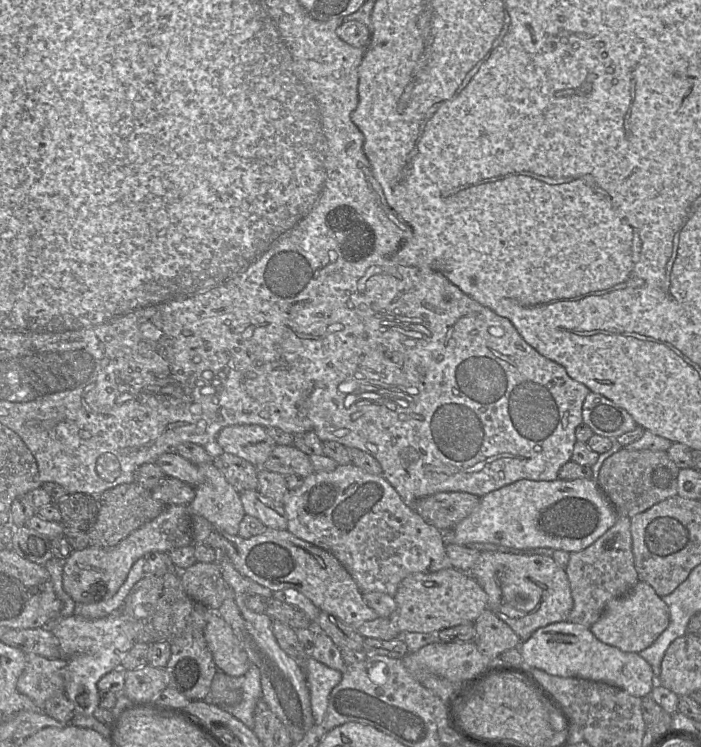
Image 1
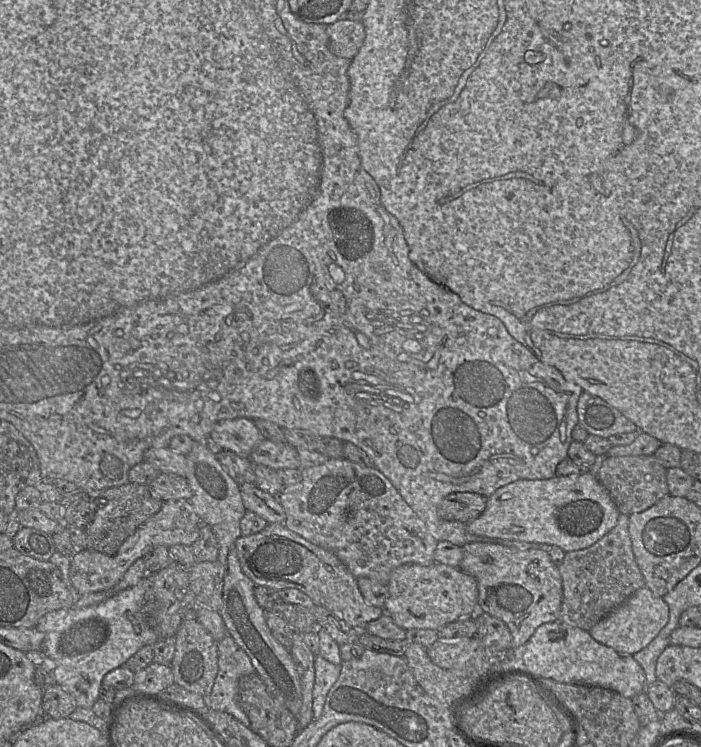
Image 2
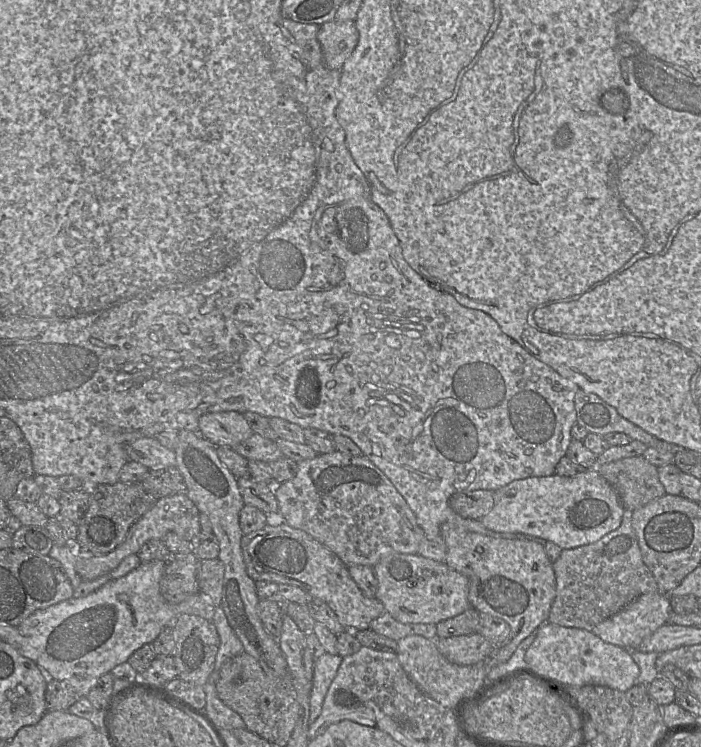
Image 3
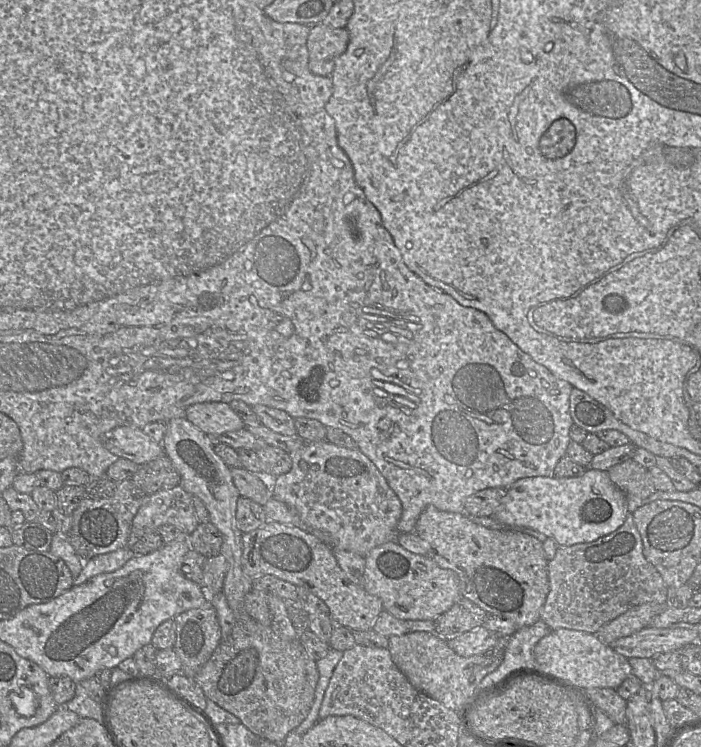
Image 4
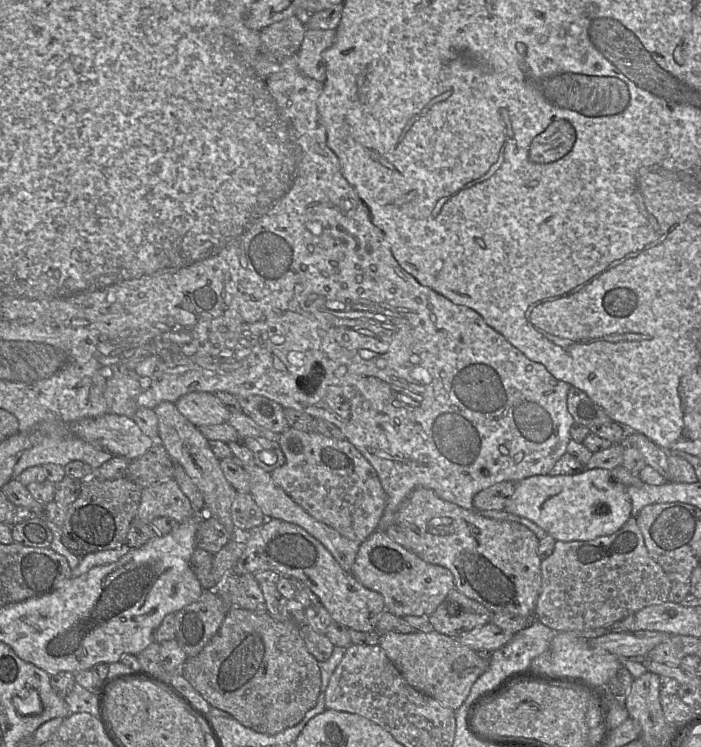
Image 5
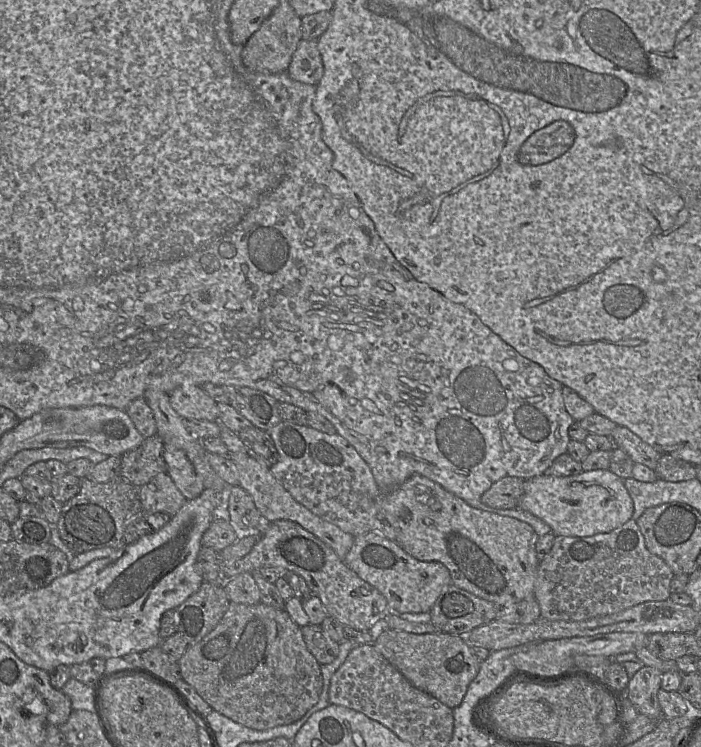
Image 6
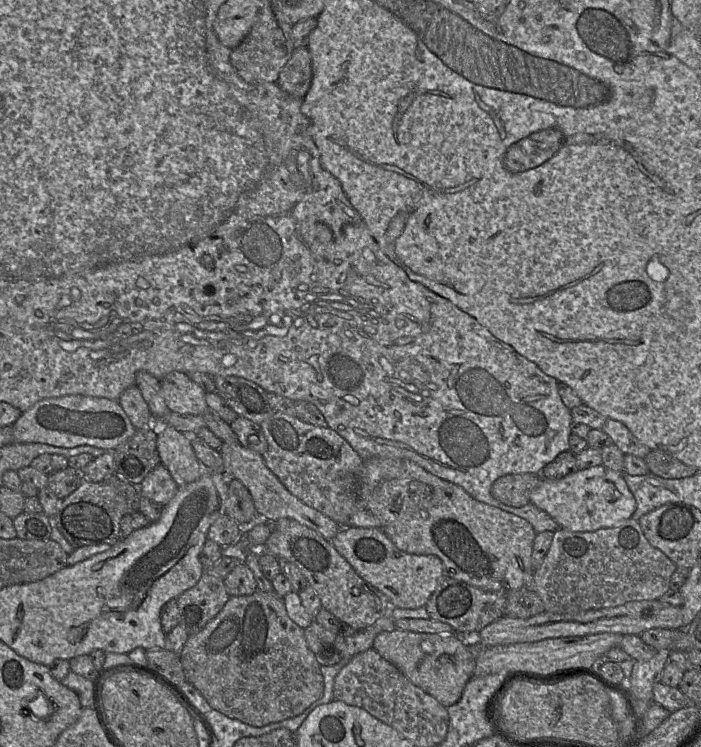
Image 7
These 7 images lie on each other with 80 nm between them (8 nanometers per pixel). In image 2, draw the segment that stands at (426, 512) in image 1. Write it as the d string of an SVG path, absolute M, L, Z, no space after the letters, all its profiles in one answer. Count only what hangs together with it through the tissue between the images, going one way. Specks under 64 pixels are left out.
M456 492L447 495L438 506L440 518L464 524L478 518L485 510L487 497L473 492Z

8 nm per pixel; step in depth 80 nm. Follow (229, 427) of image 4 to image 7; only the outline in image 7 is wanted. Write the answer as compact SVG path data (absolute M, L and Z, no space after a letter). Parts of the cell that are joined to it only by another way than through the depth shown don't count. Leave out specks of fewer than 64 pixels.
M180 371L168 373L160 380L163 398L172 412L203 415L208 409L206 392Z

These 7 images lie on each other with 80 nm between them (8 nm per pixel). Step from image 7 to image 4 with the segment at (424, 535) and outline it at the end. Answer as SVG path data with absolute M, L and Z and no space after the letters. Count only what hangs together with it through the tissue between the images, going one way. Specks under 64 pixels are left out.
M428 506L422 511L413 532L430 545L431 557L439 567L458 574L462 597L469 599L488 614L512 621L517 629L532 625L540 619L549 593L549 579L548 560L543 544L537 538L522 532L490 529L463 514L441 511L434 506Z

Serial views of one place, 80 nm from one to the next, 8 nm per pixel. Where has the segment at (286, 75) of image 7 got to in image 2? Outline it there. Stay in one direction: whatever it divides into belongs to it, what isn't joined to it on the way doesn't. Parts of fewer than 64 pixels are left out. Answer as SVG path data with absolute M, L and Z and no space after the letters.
M338 19L327 25L329 47L338 57L352 60L359 52L365 39L365 27L362 22Z

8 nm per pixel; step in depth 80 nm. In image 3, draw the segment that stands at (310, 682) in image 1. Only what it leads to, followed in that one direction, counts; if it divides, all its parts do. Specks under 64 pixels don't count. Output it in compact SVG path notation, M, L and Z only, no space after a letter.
M329 654L317 658L314 662L314 677L310 698L309 726L320 716L324 699L340 667L343 657Z

